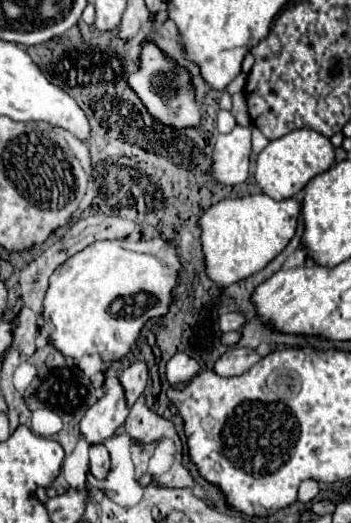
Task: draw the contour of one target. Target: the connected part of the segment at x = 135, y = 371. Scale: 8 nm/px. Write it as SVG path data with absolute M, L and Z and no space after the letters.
M135 361L131 363L123 373L121 373L121 383L125 387L125 399L129 403L129 407L137 401L137 397L143 393L149 373L147 373L147 363L145 361Z

